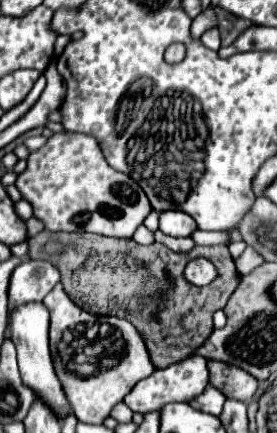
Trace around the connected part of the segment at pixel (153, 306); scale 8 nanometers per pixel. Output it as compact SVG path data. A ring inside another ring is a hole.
M40 232L38 236L28 240L30 244L30 258L46 258L52 262L60 274L62 274L62 286L70 300L78 304L82 310L90 314L104 314L104 316L118 316L136 326L136 330L142 334L146 348L150 352L150 358L156 368L166 368L178 360L184 360L196 352L196 348L210 336L214 330L212 326L212 312L218 308L224 308L232 292L238 288L238 270L234 266L234 260L226 246L196 246L194 258L204 256L208 258L216 270L218 278L210 282L204 288L192 286L184 278L184 266L190 262L188 254L176 254L170 248L154 242L152 246L140 246L134 240L120 240L120 238L108 238L100 234L64 234L64 232ZM48 242L62 244L62 250L58 254L46 254L44 246Z

